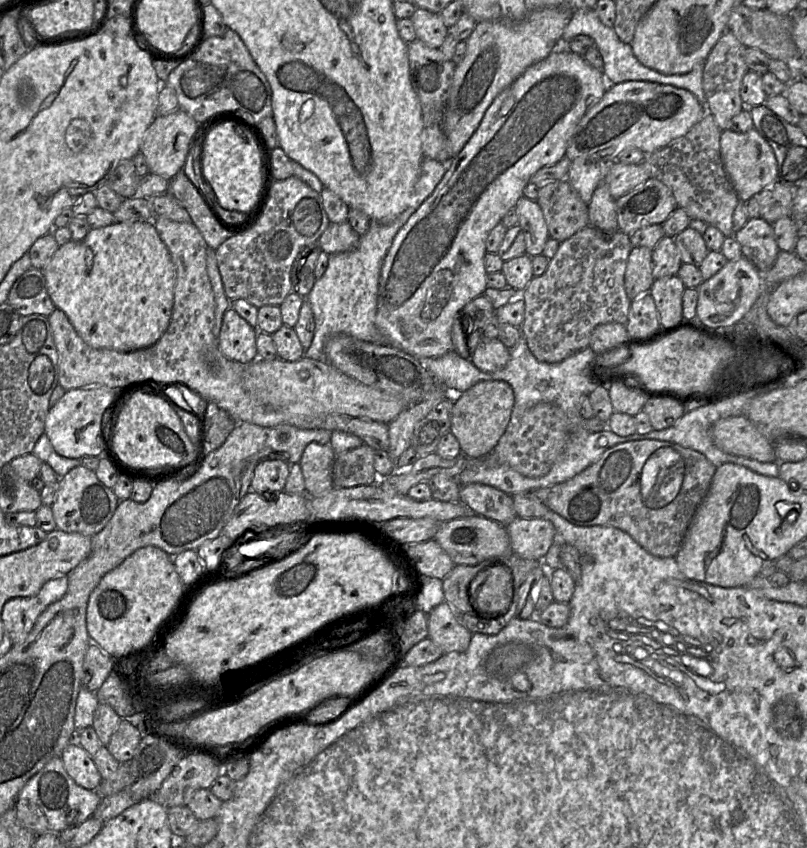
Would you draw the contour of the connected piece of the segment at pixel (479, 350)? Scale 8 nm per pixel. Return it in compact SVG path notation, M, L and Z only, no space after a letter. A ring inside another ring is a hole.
M481 336L472 355L471 362L479 370L492 373L503 369L510 359L508 349L498 338Z

